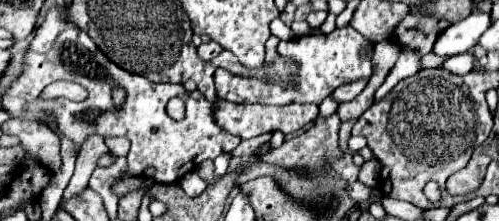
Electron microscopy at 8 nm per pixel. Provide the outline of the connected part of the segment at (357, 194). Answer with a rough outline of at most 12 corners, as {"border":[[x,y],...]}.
{"border":[[356,181],[349,186],[349,196],[355,202],[365,202],[371,188]]}

